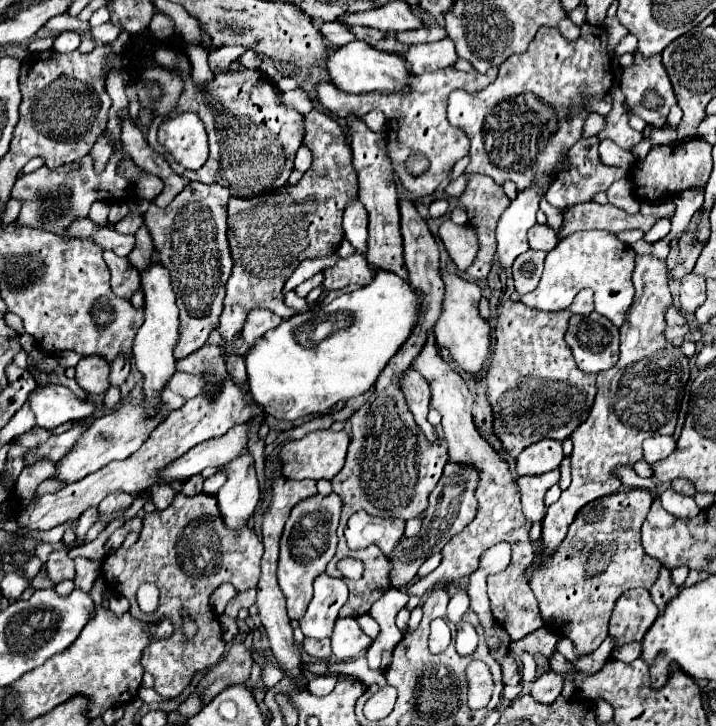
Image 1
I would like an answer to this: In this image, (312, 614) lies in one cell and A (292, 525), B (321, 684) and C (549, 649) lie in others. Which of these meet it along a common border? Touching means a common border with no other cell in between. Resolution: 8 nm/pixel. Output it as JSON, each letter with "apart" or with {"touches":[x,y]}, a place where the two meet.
{"A":{"touches":[312,594]},"B":"apart","C":"apart"}

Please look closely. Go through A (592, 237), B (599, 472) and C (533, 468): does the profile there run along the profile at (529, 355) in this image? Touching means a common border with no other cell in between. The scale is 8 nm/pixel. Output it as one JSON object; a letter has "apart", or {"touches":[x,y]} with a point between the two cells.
{"A":{"touches":[564,308]},"B":{"touches":[584,420]},"C":{"touches":[536,442]}}

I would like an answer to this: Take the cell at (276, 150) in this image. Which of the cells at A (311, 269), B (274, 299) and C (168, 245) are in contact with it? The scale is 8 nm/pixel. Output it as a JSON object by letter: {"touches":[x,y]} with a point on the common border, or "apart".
{"A":"apart","B":{"touches":[304,129]},"C":{"touches":[214,182]}}

